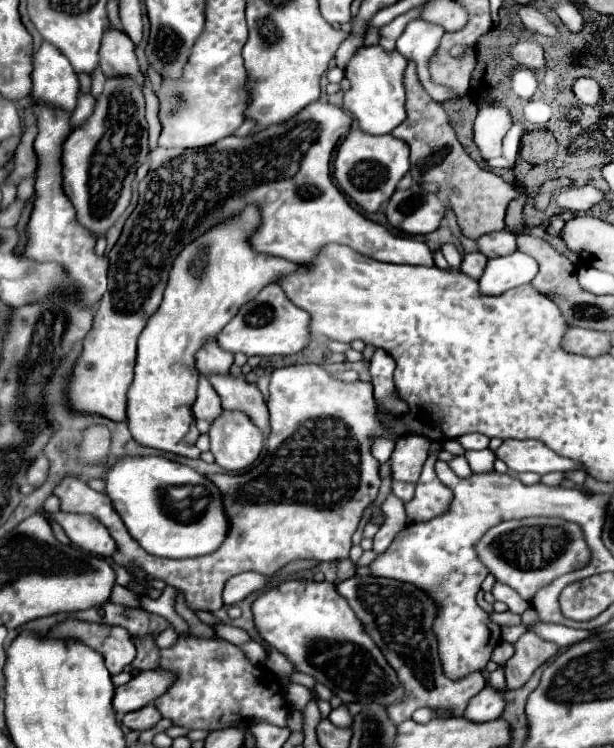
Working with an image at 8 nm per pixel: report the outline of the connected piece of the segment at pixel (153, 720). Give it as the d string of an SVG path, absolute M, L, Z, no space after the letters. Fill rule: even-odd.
M153 704L137 710L137 712L129 712L123 716L123 724L131 730L149 730L153 724L157 724L161 720L161 714L157 712L157 708Z

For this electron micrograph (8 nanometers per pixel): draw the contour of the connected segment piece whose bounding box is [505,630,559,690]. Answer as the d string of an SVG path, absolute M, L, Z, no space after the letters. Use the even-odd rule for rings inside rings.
M527 630L513 646L515 654L505 664L505 678L509 690L521 688L541 664L545 664L559 652L557 644L539 638L531 630Z

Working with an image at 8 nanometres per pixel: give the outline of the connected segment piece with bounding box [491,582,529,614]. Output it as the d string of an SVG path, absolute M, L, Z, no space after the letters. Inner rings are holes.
M495 582L495 586L493 586L491 592L493 592L495 600L505 602L509 606L509 610L515 612L515 614L523 614L529 608L529 604L513 588L509 588L509 586L501 584L501 582Z

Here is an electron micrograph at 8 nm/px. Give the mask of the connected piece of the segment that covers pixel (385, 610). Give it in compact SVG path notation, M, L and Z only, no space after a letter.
M357 574L339 582L337 592L349 602L351 610L359 616L365 632L369 632L373 642L381 648L383 656L397 672L405 688L405 700L387 708L387 714L395 724L409 720L411 714L423 706L431 710L451 710L455 716L463 716L469 700L485 688L485 678L481 676L481 672L473 672L463 680L455 682L443 674L437 656L437 638L431 630L437 608L427 594L423 594L411 584Z

